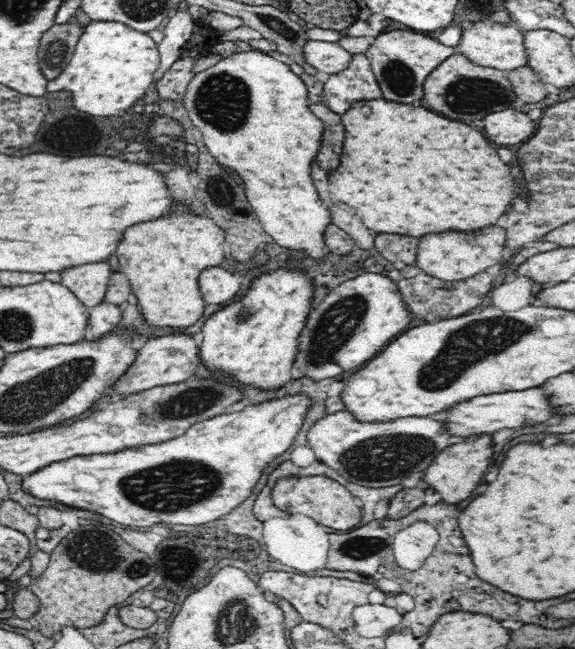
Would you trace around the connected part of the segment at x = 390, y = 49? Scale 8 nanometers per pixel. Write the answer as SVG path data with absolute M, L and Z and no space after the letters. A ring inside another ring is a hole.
M392 30L374 38L364 54L370 59L374 77L382 89L382 97L402 104L414 104L423 98L423 84L427 76L456 51L438 39L414 30Z

